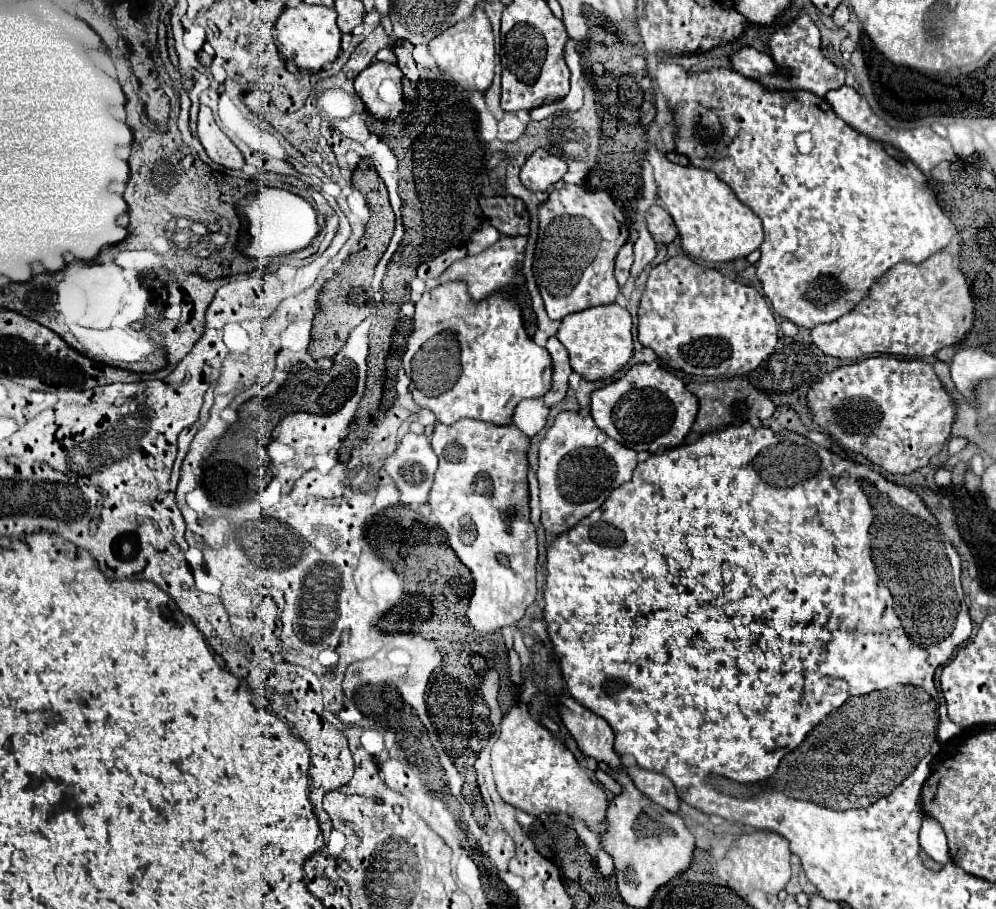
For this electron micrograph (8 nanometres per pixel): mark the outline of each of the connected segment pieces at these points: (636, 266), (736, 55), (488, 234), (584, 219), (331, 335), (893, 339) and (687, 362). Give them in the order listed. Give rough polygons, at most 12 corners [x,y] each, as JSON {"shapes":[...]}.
{"shapes":[[[639,226],[631,276],[637,278],[657,256],[647,226]],[[755,48],[729,56],[731,70],[753,80],[775,72],[773,60]],[[493,226],[479,228],[467,242],[469,254],[477,254],[499,240]],[[563,184],[533,274],[551,320],[615,302],[625,216]],[[369,160],[353,186],[371,210],[359,252],[325,282],[309,354],[335,356],[369,316],[371,278],[393,236],[387,188]],[[945,250],[899,262],[837,322],[835,358],[923,358],[967,338],[971,286]],[[653,266],[637,338],[665,366],[745,376],[775,350],[755,288]]]}

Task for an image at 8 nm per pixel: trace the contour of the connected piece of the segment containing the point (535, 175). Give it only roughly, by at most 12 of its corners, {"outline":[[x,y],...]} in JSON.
{"outline":[[543,148],[521,168],[521,182],[547,192],[567,172],[567,162]]}

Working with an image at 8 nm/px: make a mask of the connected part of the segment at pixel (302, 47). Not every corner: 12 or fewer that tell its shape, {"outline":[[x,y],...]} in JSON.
{"outline":[[301,2],[275,22],[285,60],[321,70],[341,50],[335,8]]}

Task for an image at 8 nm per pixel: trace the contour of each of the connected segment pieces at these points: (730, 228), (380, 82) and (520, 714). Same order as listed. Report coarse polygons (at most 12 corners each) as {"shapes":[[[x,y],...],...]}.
{"shapes":[[[647,150],[683,250],[749,256],[761,218],[713,172]],[[375,62],[355,92],[377,120],[405,108],[399,66]],[[525,704],[491,752],[499,796],[597,828],[609,800]]]}

